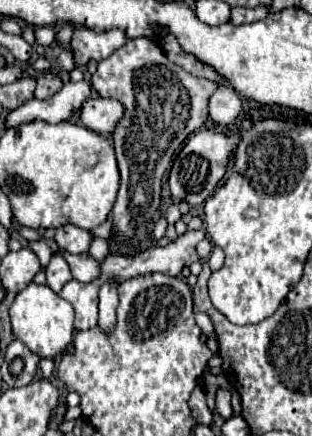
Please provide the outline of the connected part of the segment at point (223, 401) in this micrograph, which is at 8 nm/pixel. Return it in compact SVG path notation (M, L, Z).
M220 387L216 391L216 411L224 417L224 419L230 419L232 417L232 407L230 407L230 391Z

